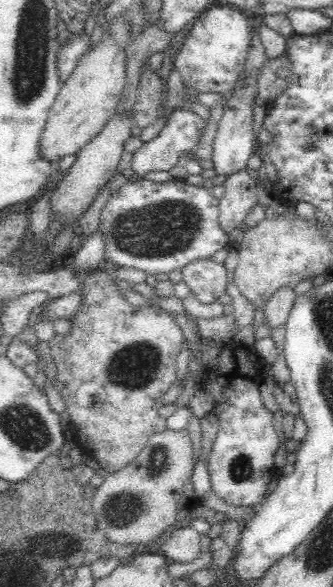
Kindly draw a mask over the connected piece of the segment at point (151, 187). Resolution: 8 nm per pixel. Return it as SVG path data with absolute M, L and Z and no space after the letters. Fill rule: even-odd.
M141 178L114 191L100 213L99 229L106 238L105 259L119 267L134 267L146 275L166 273L175 276L192 261L209 259L213 253L231 246L231 241L219 225L219 200L212 197L205 187L188 185L185 180L170 179L158 183Z

